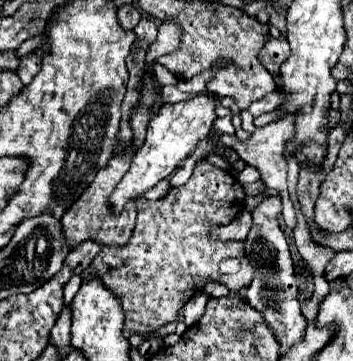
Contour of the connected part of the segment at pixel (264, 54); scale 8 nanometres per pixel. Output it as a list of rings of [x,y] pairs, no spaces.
[[[268,34],[264,46],[262,46],[260,54],[258,54],[258,58],[260,58],[262,66],[264,66],[270,74],[276,76],[276,74],[278,74],[276,70],[278,70],[280,64],[288,58],[288,54],[290,54],[290,46],[288,46],[286,38],[284,38],[284,36],[272,38],[272,36]]]

